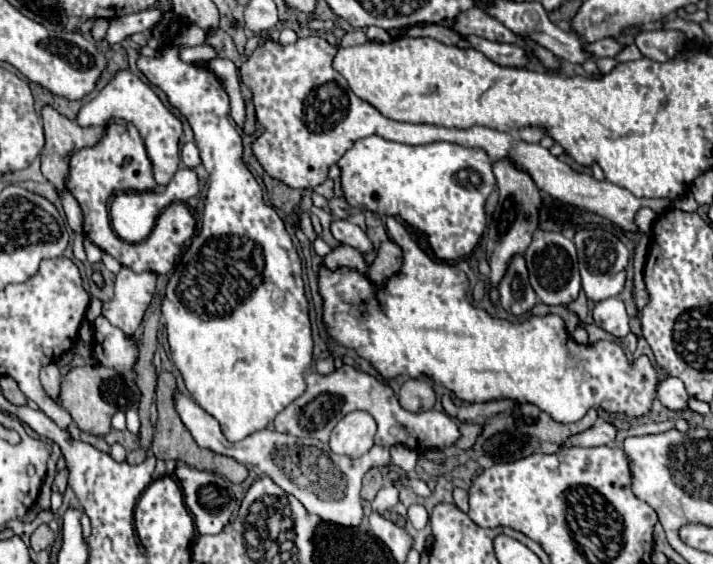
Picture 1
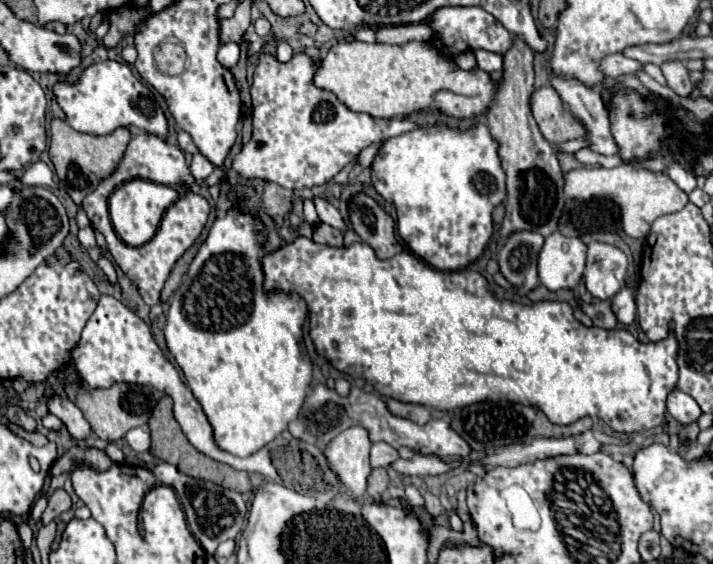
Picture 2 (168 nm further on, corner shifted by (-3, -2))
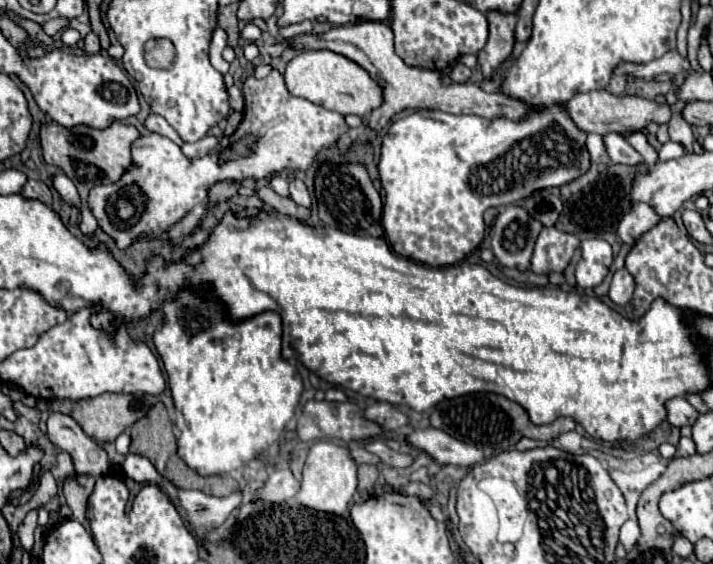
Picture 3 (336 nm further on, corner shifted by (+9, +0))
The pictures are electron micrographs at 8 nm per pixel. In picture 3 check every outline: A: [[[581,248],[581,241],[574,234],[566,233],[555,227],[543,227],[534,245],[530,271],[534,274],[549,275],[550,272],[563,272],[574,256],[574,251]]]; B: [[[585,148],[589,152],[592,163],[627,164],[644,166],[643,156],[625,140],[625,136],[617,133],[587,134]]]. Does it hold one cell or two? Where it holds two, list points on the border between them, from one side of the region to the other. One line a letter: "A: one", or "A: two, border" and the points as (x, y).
A: one
B: two, border (602, 135), (601, 140), (609, 162)

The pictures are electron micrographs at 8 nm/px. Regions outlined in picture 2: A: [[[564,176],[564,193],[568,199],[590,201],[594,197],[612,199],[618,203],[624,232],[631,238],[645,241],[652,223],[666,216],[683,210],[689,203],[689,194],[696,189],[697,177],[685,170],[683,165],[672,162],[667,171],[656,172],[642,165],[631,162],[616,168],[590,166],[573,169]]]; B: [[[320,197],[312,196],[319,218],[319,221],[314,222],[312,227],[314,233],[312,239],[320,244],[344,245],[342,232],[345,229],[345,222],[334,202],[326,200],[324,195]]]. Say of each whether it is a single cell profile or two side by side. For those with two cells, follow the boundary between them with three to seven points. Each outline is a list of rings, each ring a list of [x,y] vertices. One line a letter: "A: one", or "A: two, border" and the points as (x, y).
A: two, border (667, 171), (667, 175), (688, 194)
B: two, border (319, 221), (328, 223), (342, 231)

